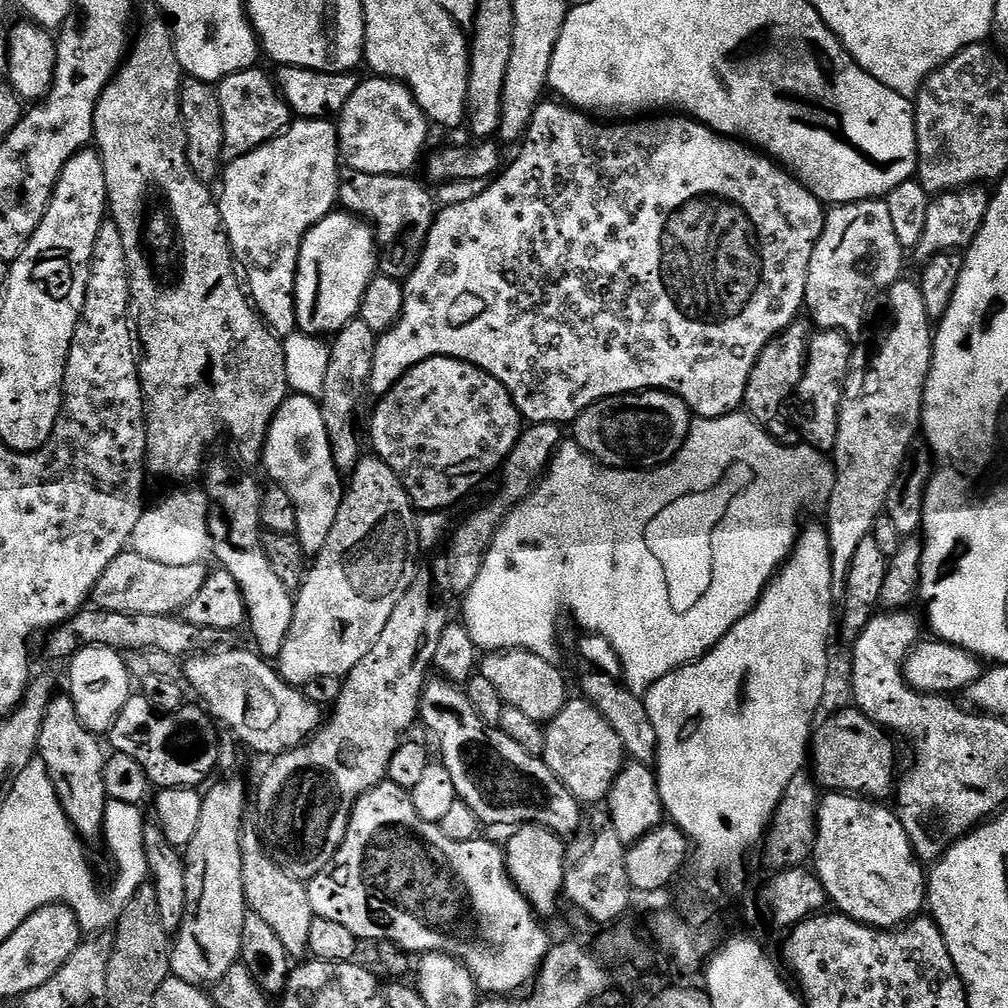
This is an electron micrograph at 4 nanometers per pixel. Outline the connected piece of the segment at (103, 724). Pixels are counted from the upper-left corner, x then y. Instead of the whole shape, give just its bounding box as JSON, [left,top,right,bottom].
[68,648,133,734]

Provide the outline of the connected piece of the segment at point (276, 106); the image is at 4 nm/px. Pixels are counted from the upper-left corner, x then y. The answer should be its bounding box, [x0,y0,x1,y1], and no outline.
[216,66,294,161]

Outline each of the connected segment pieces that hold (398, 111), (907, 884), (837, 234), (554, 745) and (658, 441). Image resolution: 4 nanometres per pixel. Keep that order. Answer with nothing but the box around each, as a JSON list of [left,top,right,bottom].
[[338,78,428,176],[814,791,926,930],[804,199,906,338],[544,698,626,802],[571,392,694,468]]

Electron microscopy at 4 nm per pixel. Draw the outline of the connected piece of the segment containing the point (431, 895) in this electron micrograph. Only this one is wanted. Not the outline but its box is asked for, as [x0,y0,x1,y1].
[307,782,550,993]

